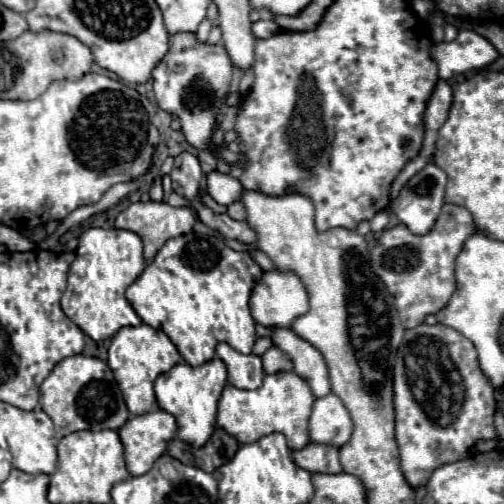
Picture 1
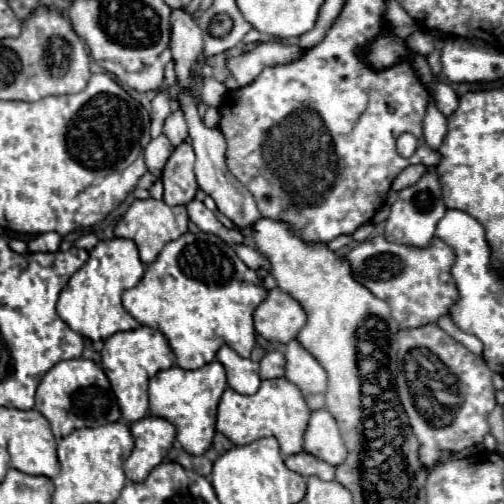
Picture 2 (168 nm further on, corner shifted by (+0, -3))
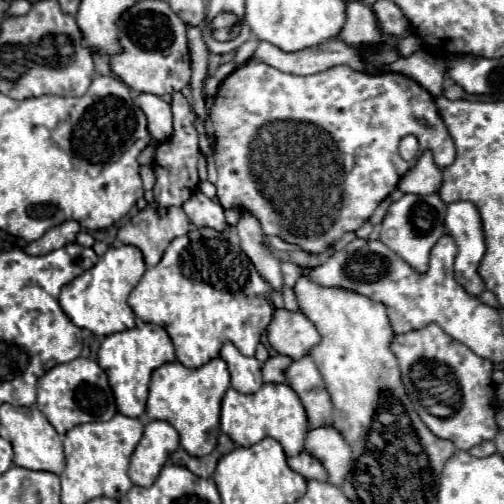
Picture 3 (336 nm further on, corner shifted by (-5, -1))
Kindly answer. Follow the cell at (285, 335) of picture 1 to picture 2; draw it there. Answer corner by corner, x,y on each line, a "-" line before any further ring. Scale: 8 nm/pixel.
291,340
285,346
285,358
285,378
303,392
303,398
311,410
323,408
327,392
327,374
321,364
297,340

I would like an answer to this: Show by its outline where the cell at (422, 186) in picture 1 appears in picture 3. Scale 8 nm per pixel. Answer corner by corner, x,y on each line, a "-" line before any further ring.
404,194
400,200
392,202
388,208
388,214
382,220
380,228
380,240
400,254
414,270
424,272
428,268
428,254
432,246
438,242
438,238
444,234
444,216
446,216
446,204
438,194
418,196
418,194

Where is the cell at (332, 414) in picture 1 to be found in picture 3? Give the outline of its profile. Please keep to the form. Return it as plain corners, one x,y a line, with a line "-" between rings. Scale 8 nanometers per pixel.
320,426
308,432
306,452
324,462
328,470
328,482
340,486
346,474
352,470
352,448
334,426

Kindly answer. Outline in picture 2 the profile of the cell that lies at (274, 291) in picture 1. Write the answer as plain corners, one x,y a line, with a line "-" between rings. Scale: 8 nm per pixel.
269,290
265,302
255,310
255,330
269,342
287,344
305,326
307,316
297,300
283,290

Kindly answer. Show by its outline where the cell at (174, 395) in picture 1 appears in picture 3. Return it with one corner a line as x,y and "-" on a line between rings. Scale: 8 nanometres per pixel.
214,358
214,360
210,360
208,364
204,364
196,370
186,368
180,362
170,362
170,364
156,368
154,374
152,374
146,414
148,414
150,420
170,422
180,434
180,446
182,446
182,434
184,434
184,450
190,456
206,456
214,450
218,434
220,434
220,402
222,402
222,396
226,394
228,388
230,388
230,374
228,374
228,366
222,358

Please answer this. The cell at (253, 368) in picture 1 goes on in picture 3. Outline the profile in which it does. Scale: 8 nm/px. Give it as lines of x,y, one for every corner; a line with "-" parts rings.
226,342
220,350
220,358
228,364
232,388
242,394
254,394
262,388
262,364
256,358
248,358
238,352
232,342

